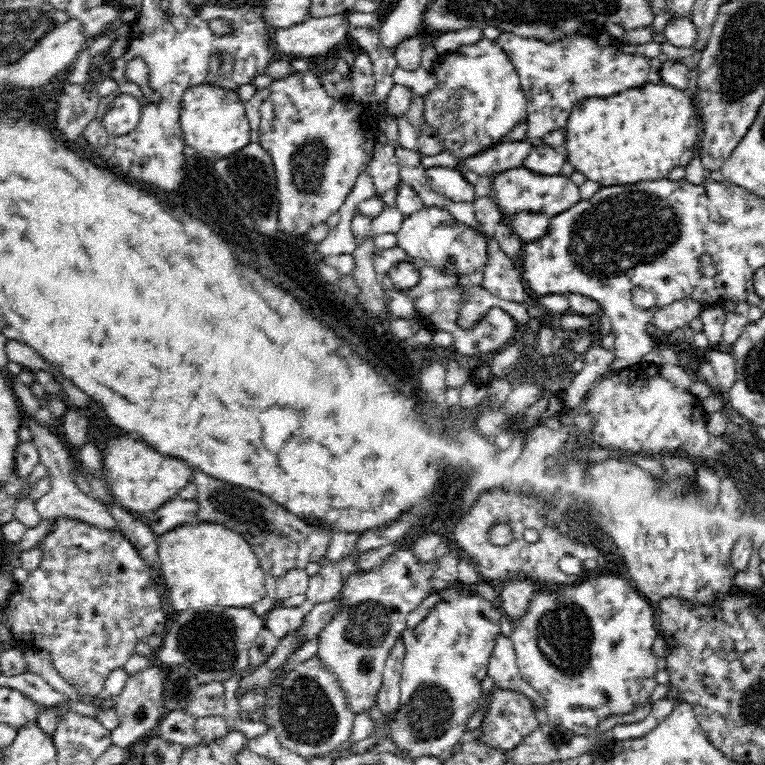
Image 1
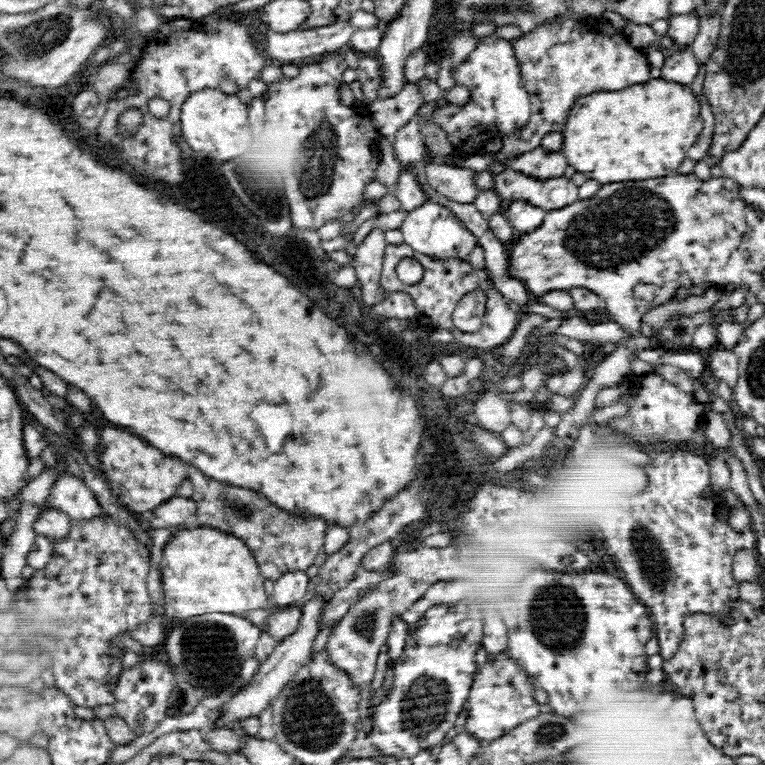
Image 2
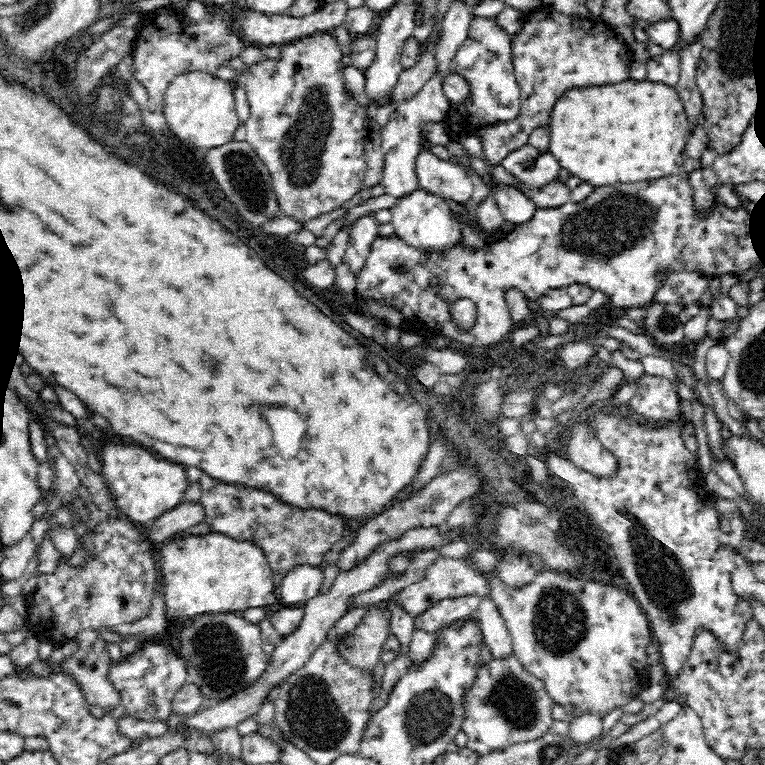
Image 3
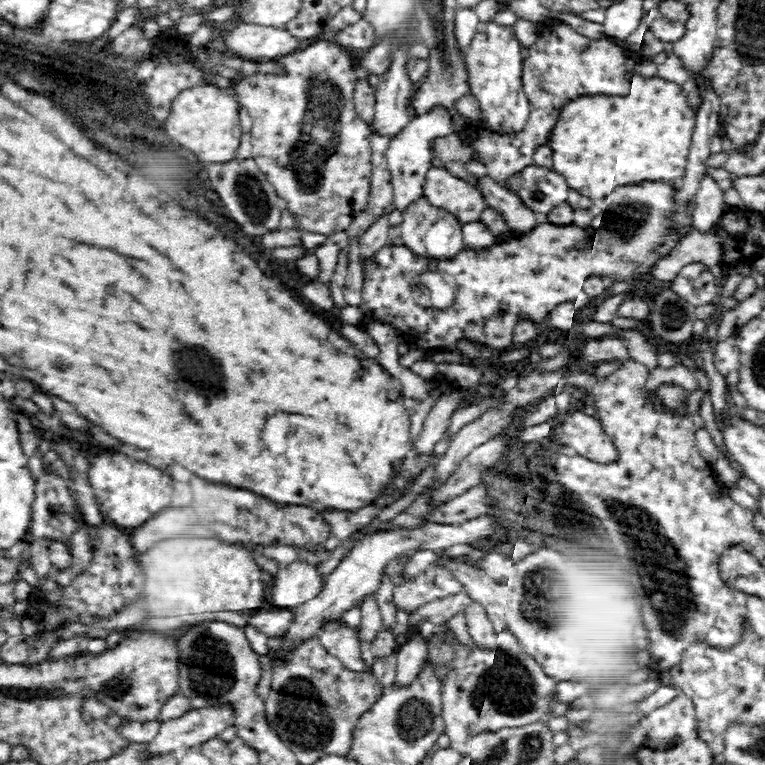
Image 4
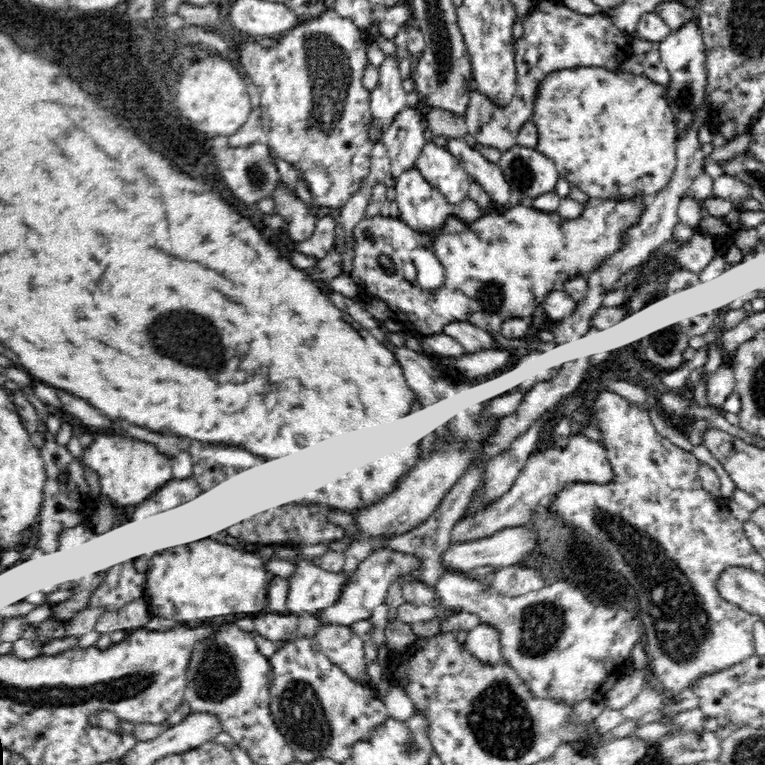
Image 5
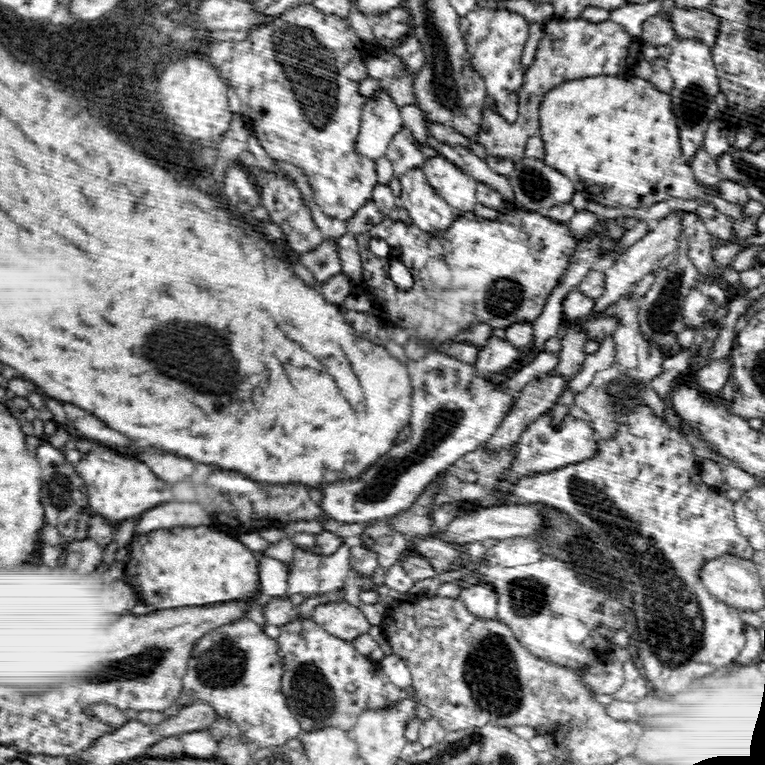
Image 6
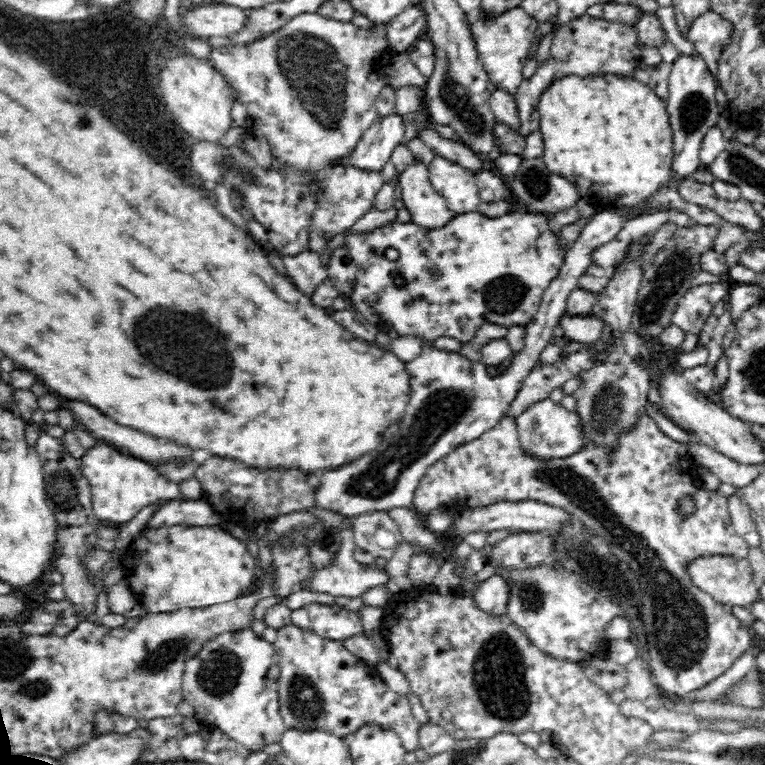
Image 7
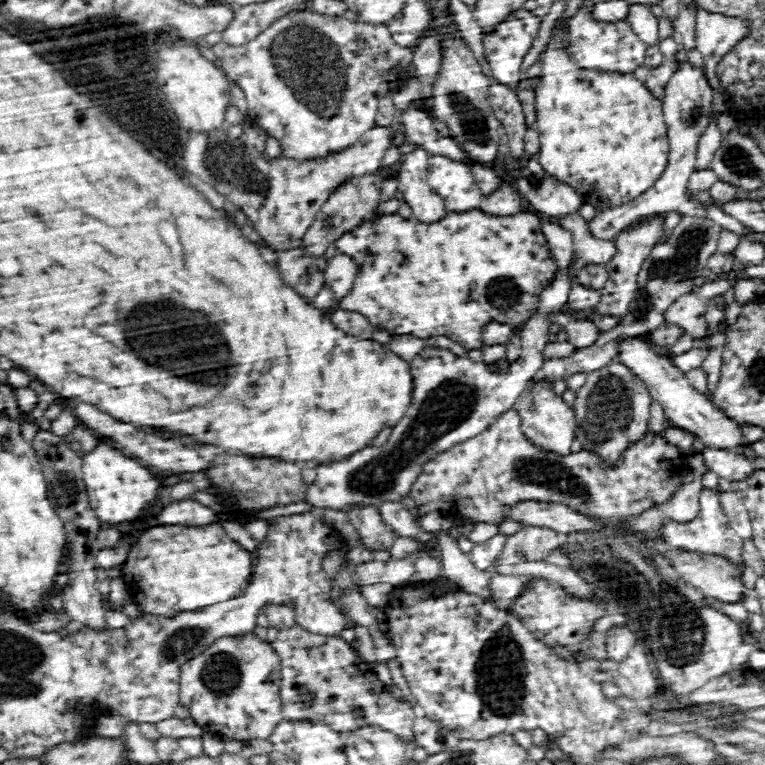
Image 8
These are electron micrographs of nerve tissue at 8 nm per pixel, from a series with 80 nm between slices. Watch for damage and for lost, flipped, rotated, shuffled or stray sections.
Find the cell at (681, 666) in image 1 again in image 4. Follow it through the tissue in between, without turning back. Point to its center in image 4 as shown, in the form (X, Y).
(758, 682)

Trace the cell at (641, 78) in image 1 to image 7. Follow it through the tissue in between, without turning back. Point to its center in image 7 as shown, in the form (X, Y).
(586, 46)

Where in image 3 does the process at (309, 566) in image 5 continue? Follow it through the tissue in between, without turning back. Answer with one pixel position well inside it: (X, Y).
(303, 583)

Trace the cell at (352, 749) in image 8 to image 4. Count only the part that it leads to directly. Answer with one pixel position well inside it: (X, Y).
(398, 733)

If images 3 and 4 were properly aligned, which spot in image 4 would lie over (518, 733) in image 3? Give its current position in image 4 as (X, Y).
(510, 717)

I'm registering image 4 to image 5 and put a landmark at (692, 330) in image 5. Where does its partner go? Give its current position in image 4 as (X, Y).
(696, 302)

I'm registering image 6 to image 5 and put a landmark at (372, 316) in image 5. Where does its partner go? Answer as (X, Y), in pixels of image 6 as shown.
(386, 332)

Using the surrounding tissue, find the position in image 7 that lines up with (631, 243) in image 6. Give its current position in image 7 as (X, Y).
(629, 242)

